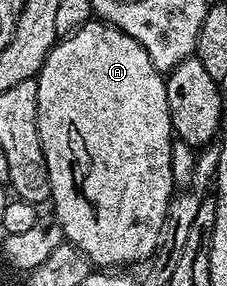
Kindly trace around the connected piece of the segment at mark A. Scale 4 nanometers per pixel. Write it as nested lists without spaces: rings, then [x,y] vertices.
[[[91,19],[81,25],[69,37],[63,37],[51,49],[42,64],[42,70],[36,78],[38,83],[38,130],[40,147],[48,167],[50,180],[50,201],[54,210],[52,216],[60,223],[63,238],[74,245],[89,259],[94,267],[134,267],[137,261],[149,262],[157,254],[166,227],[166,212],[170,210],[170,201],[176,196],[176,186],[172,179],[172,147],[176,140],[172,119],[168,115],[168,95],[166,94],[166,77],[148,59],[148,51],[124,31],[104,21]]]

